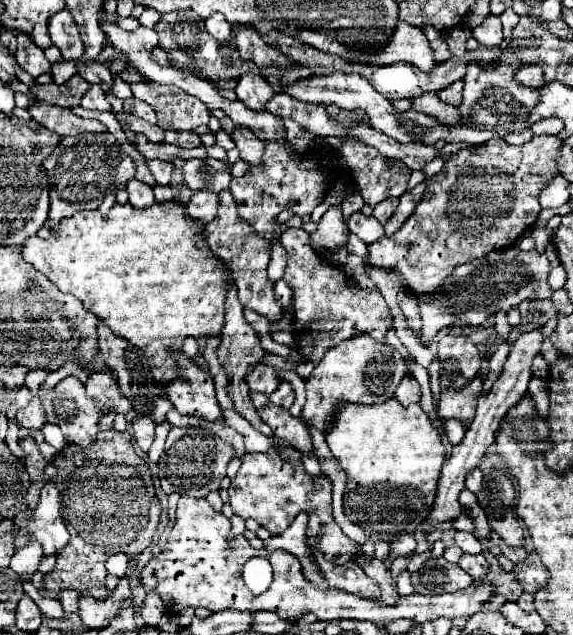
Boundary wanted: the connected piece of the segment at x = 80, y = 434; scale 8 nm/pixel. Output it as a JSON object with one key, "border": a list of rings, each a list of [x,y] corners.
{"border":[[[76,377],[60,379],[60,383],[54,389],[42,393],[40,403],[44,407],[46,421],[56,423],[62,429],[68,443],[74,443],[74,445],[80,445],[80,447],[88,447],[88,445],[94,443],[94,439],[98,435],[98,419],[102,417],[102,413],[98,411],[96,401],[86,395],[84,385]]]}

